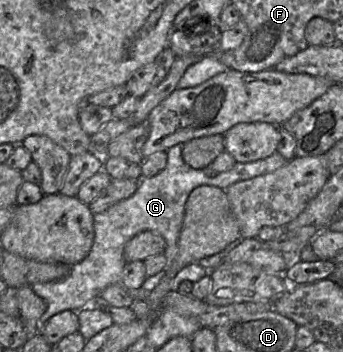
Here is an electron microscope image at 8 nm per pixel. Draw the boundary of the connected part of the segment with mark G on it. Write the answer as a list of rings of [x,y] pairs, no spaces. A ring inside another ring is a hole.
[[[176,144],[167,150],[168,159],[165,168],[155,176],[142,177],[132,196],[112,205],[104,212],[94,215],[95,237],[91,251],[81,262],[72,265],[67,277],[58,281],[32,285],[33,291],[46,303],[46,310],[39,318],[41,325],[62,311],[79,311],[94,305],[105,288],[121,283],[126,266],[125,246],[140,232],[152,231],[164,238],[166,243],[164,255],[168,266],[171,265],[178,254],[186,203],[194,188],[200,185],[214,185],[226,190],[238,181],[273,172],[290,161],[276,151],[257,161],[236,162],[230,170],[218,173],[209,166],[205,169],[190,167],[182,156],[183,144]]]

